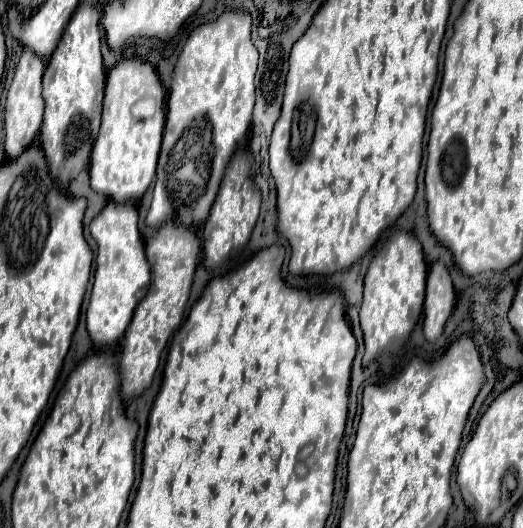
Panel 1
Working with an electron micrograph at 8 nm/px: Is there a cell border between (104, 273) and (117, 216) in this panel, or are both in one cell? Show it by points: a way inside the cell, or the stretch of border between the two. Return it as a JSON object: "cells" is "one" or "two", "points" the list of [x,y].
{"cells":"one","points":[[107,273]]}

